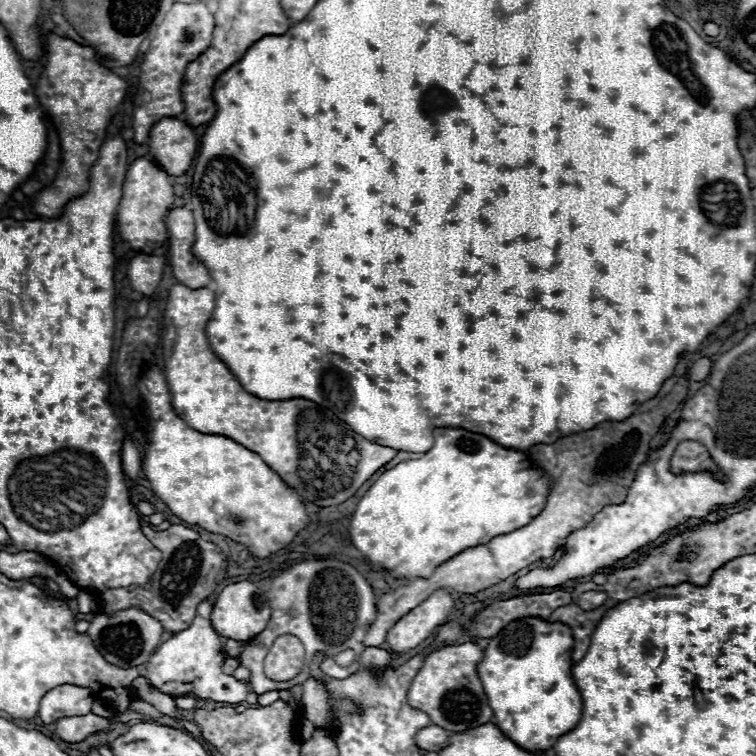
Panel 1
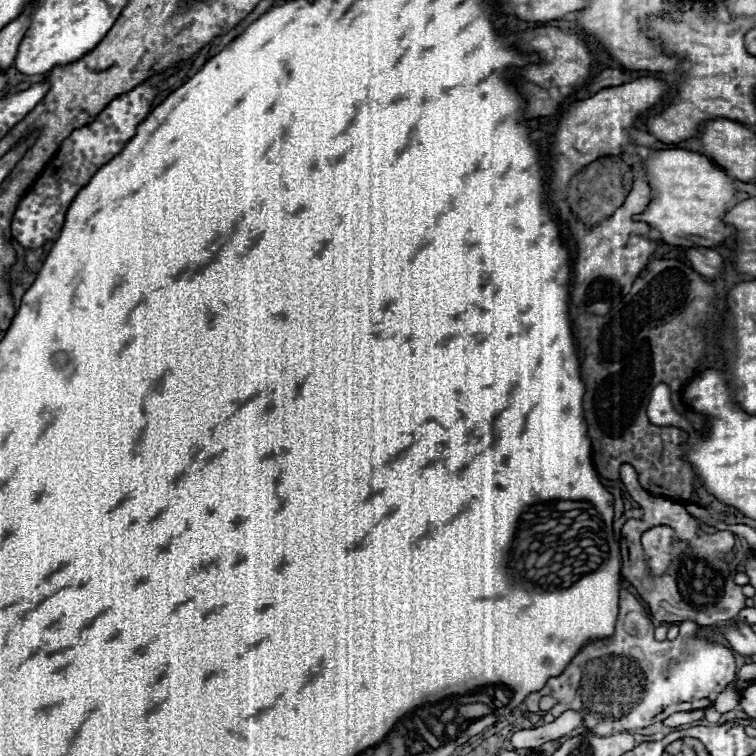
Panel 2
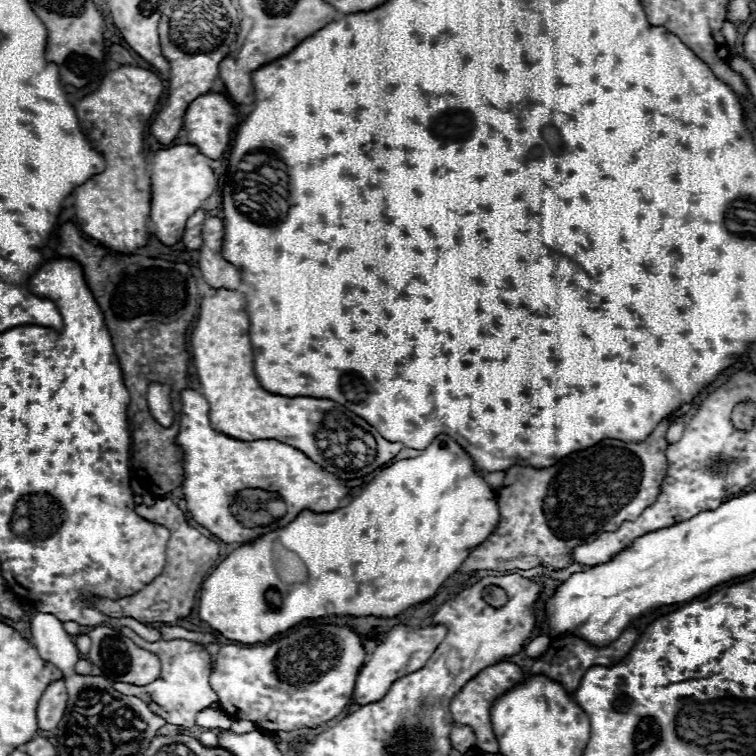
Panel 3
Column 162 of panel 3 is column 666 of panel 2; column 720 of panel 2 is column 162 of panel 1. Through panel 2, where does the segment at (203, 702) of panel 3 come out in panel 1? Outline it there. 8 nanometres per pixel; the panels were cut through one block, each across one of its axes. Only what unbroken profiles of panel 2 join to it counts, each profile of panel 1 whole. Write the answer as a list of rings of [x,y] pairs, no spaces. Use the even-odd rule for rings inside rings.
[[[204,600],[198,604],[194,622],[174,634],[170,640],[166,640],[146,662],[146,678],[160,688],[164,694],[178,696],[178,694],[190,694],[194,692],[200,698],[208,698],[214,702],[228,702],[228,704],[238,704],[246,700],[248,688],[236,680],[234,676],[228,676],[222,672],[222,664],[226,660],[226,654],[222,650],[222,638],[214,632],[210,624],[210,612],[212,612],[212,602]]]

